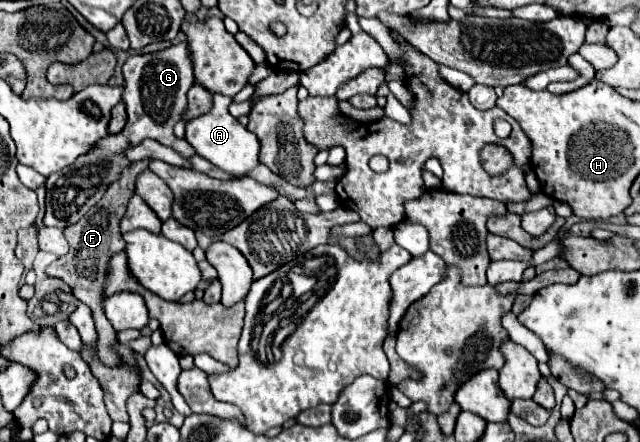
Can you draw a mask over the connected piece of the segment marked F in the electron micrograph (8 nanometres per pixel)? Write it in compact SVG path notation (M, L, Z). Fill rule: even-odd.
M141 160L141 162L131 162L119 176L119 180L115 180L105 196L93 206L93 210L87 212L87 216L83 216L77 224L71 224L67 226L63 232L65 232L65 238L69 240L69 252L61 258L57 258L49 268L47 268L47 274L49 276L57 276L61 280L65 280L75 298L81 300L83 304L87 304L93 312L93 318L95 318L95 328L97 328L97 334L99 334L99 340L103 340L103 348L99 348L99 360L103 360L105 366L115 366L119 362L119 356L113 352L115 344L117 344L117 338L115 338L115 330L113 326L109 324L109 320L105 318L103 314L103 306L101 306L101 294L103 294L103 278L105 278L105 270L107 270L107 260L111 254L115 252L121 252L125 248L125 240L121 238L121 232L119 232L119 220L123 218L125 214L125 208L127 208L127 202L129 198L135 194L135 178L139 172L143 172L147 166L149 166L151 160Z

